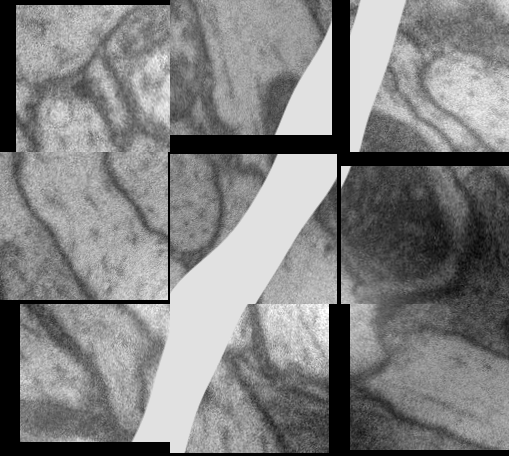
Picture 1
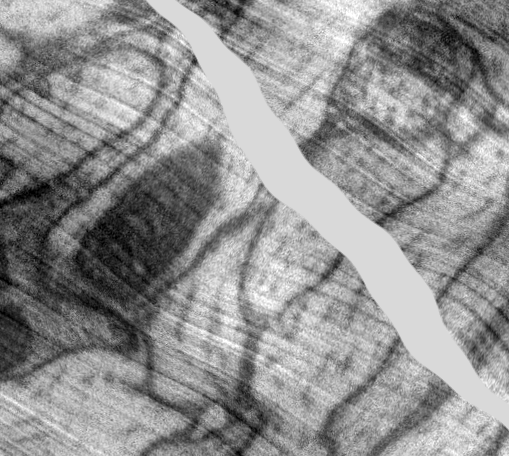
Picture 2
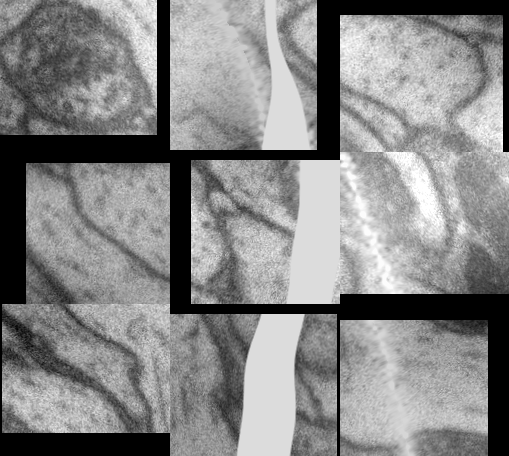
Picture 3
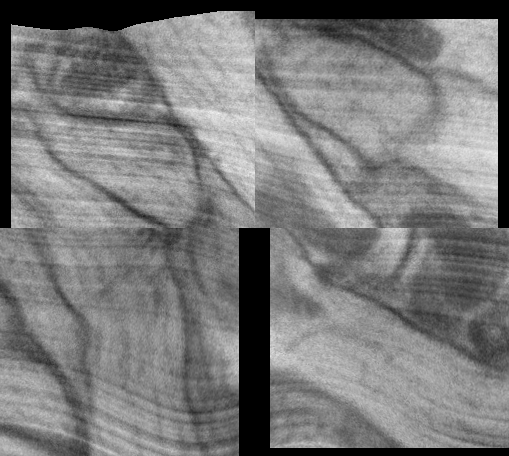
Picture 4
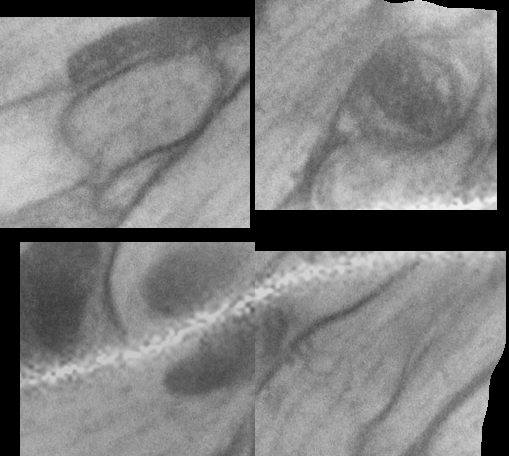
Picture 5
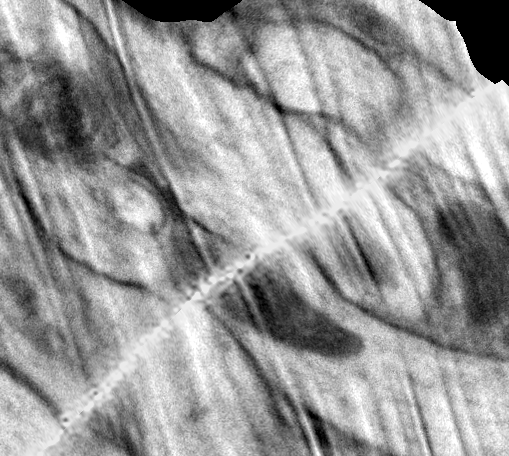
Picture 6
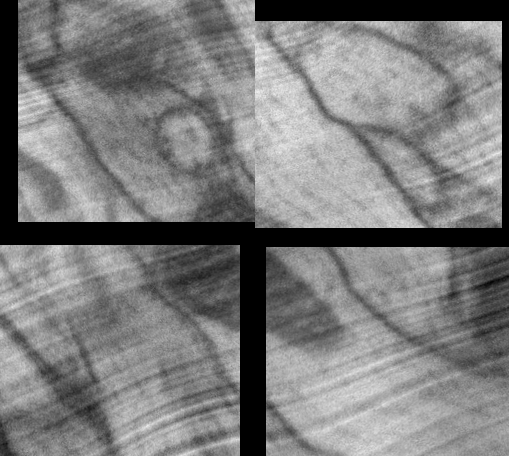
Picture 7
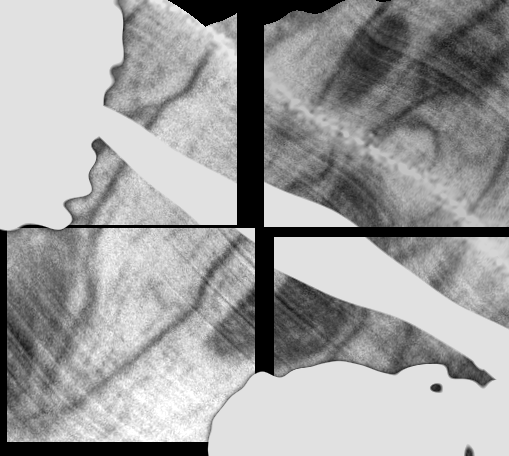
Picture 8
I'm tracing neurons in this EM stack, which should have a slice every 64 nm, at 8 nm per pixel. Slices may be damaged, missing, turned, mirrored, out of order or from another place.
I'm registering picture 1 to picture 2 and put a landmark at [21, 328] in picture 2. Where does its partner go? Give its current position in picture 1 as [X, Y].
[508, 320]

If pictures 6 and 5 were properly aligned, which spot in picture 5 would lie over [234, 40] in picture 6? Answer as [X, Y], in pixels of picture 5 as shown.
[231, 50]

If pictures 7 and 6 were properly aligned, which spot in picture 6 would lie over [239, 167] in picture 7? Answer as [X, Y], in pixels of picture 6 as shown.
[190, 221]

